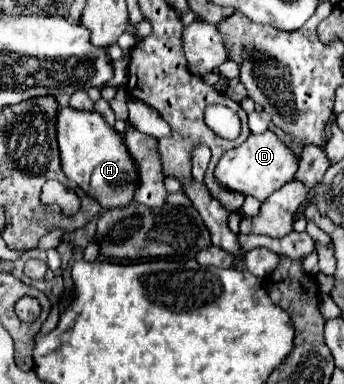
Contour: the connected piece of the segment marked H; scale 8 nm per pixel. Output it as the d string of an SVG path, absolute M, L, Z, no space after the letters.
M60 107L56 115L56 131L62 171L70 181L80 185L106 209L124 207L132 201L134 191L138 187L136 165L120 135L104 121L100 113Z

